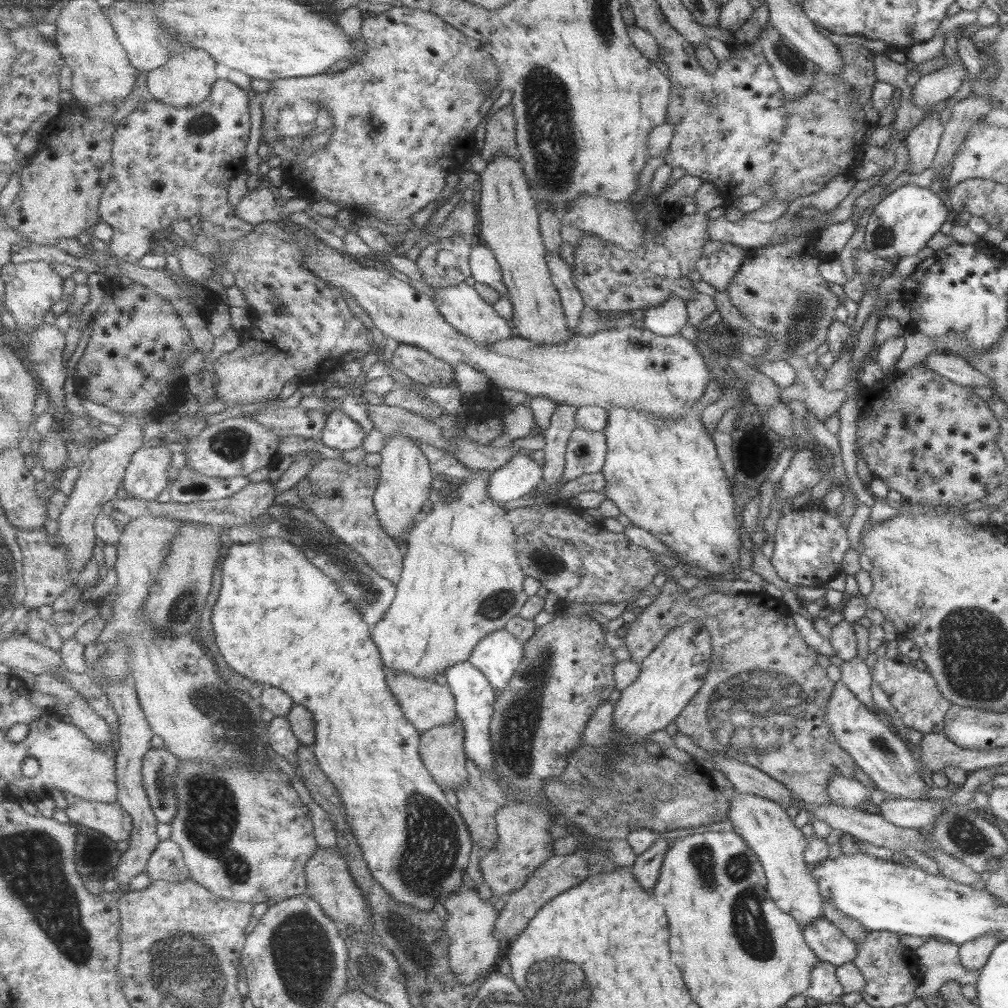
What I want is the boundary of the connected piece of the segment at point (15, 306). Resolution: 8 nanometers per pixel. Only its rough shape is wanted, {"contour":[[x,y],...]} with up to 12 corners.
{"contour":[[48,261],[1,270],[7,306],[23,335],[34,334],[64,298]]}

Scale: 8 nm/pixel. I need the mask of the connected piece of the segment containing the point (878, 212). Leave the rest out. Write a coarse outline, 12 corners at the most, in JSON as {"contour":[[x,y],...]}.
{"contour":[[914,183],[874,206],[865,249],[914,256],[941,230],[946,200]]}

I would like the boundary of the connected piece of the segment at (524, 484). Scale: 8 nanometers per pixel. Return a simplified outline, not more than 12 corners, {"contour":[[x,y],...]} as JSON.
{"contour":[[519,454],[494,472],[489,495],[511,506],[530,501],[544,468]]}

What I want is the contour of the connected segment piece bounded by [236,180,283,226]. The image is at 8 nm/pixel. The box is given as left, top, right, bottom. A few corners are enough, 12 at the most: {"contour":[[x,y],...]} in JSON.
{"contour":[[265,180],[243,197],[237,215],[252,226],[283,218]]}

